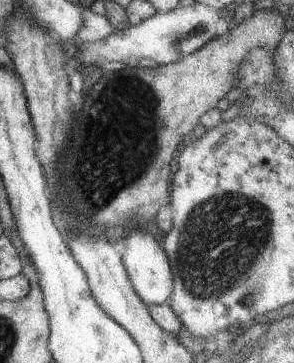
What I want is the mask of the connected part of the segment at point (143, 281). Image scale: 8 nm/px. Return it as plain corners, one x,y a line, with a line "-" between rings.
136,226
129,228
129,230
131,232
122,239
124,245
122,260
137,295
147,306
169,302
174,286
174,271
171,269
168,255
163,249
161,241

